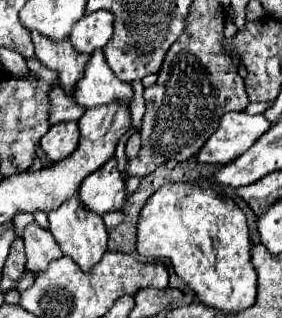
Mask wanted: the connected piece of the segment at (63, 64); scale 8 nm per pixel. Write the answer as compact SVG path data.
M31 33L35 45L35 57L49 69L57 71L61 77L61 87L71 95L75 83L83 77L83 69L89 61L89 55L77 53L69 41L49 41L41 33Z

